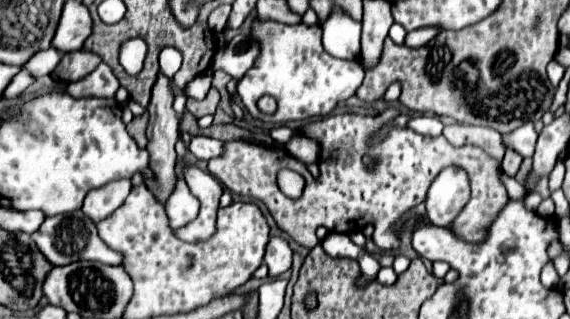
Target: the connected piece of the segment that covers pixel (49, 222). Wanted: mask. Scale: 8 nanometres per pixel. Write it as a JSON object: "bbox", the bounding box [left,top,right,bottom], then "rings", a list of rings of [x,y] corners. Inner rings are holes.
{"bbox":[31,210,121,266],"rings":[[[77,210],[73,214],[57,214],[57,216],[45,218],[43,224],[39,226],[39,230],[31,234],[31,238],[33,238],[35,246],[41,250],[41,254],[53,266],[73,264],[77,260],[95,260],[95,262],[103,262],[103,264],[111,264],[111,266],[121,264],[121,254],[117,254],[117,250],[113,252],[109,246],[105,246],[105,242],[97,234],[95,222],[81,210]]]}

